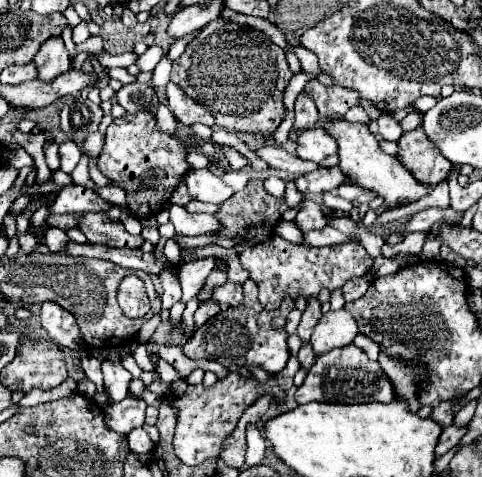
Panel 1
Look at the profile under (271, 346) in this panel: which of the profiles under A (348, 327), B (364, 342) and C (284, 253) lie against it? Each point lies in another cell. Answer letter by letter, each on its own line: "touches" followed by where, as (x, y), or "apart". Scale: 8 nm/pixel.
A: apart
B: apart
C: touches (259, 299)

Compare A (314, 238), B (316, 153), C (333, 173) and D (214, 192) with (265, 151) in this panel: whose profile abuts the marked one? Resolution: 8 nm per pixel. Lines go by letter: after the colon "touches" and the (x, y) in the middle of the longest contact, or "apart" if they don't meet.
A: apart
B: touches (306, 160)
C: touches (308, 172)
D: apart

